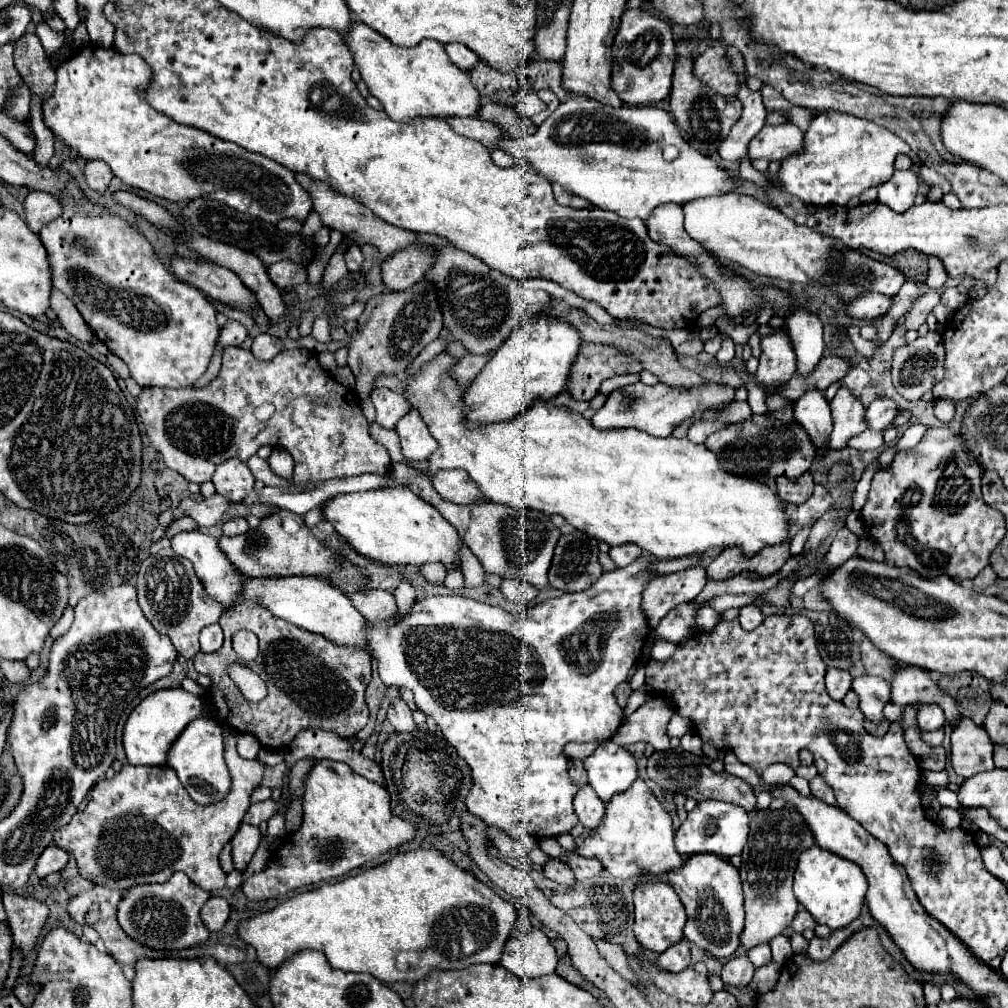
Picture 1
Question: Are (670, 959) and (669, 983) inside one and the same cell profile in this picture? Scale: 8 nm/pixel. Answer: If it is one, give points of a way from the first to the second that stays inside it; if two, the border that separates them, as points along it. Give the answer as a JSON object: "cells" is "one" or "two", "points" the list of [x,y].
{"cells":"two","points":[[656,963],[660,971],[667,971],[670,973],[679,973],[683,970],[686,970],[689,967]]}

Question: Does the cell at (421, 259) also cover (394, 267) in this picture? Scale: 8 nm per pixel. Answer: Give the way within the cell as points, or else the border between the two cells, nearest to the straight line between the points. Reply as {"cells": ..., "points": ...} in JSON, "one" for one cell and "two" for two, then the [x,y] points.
{"cells":"one","points":[[407,255]]}

